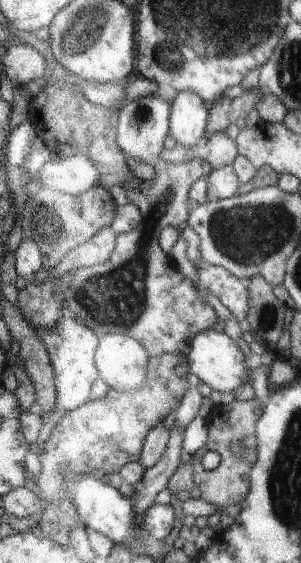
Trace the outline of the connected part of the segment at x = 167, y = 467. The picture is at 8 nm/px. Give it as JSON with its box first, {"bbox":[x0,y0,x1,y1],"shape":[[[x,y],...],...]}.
{"bbox":[129,429,183,529],"shape":[[[170,429],[170,439],[162,457],[154,467],[145,470],[142,481],[133,487],[129,500],[132,502],[132,511],[138,529],[141,529],[144,515],[153,505],[156,495],[166,488],[170,477],[181,463],[183,431],[183,429]]]}

